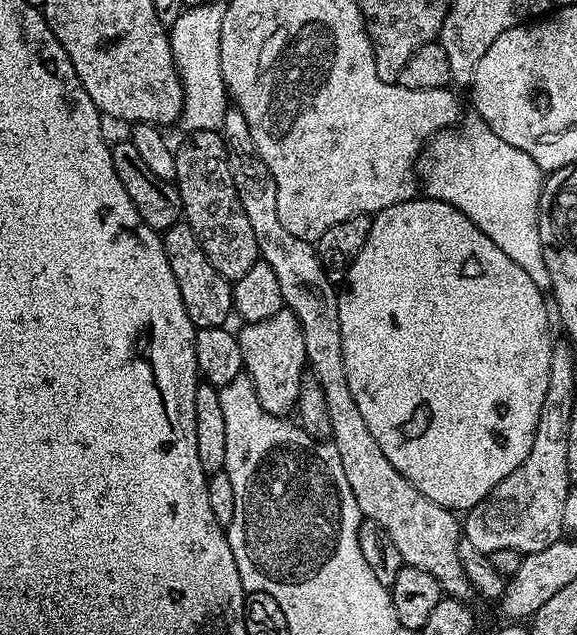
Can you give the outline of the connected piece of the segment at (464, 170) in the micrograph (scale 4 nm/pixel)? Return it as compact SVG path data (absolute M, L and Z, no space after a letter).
M480 118L460 121L459 127L437 133L419 157L419 184L430 200L442 200L467 214L515 266L531 277L542 290L551 289L551 274L539 242L537 207L543 173L523 150L503 142Z

